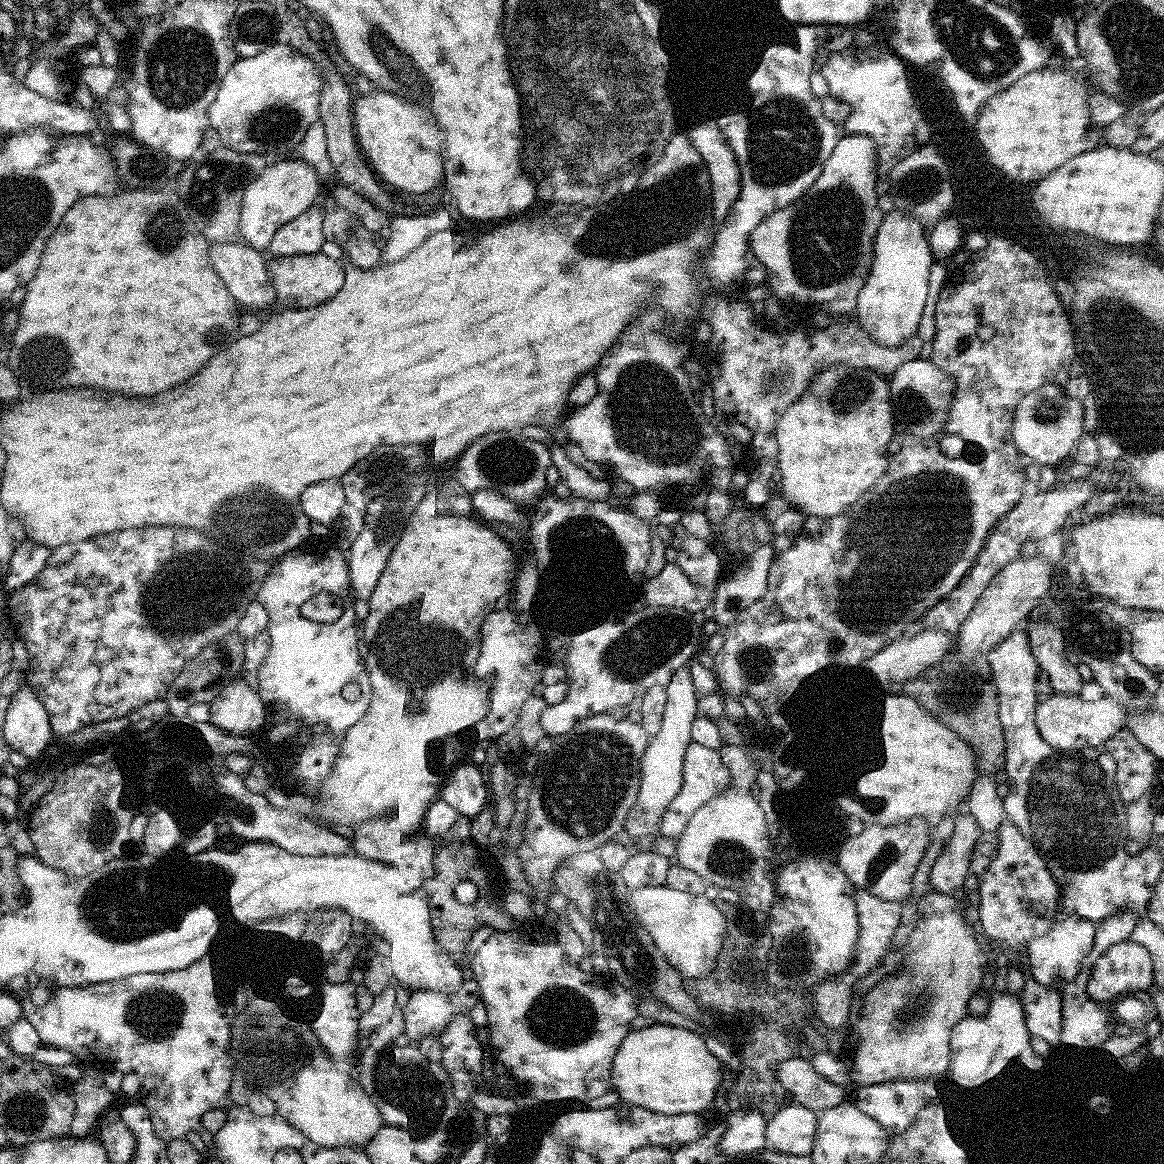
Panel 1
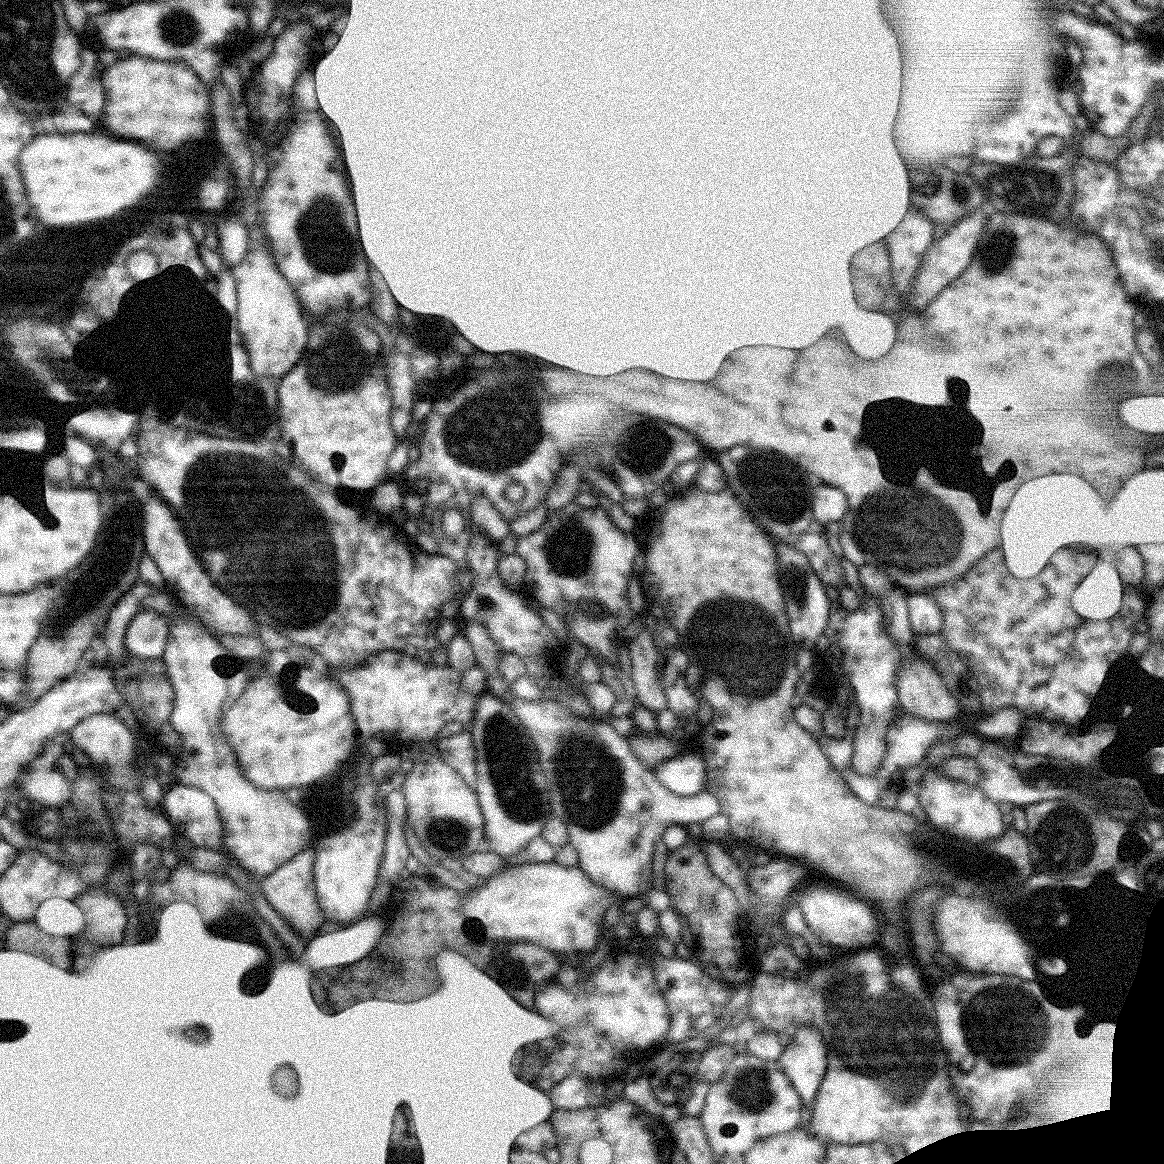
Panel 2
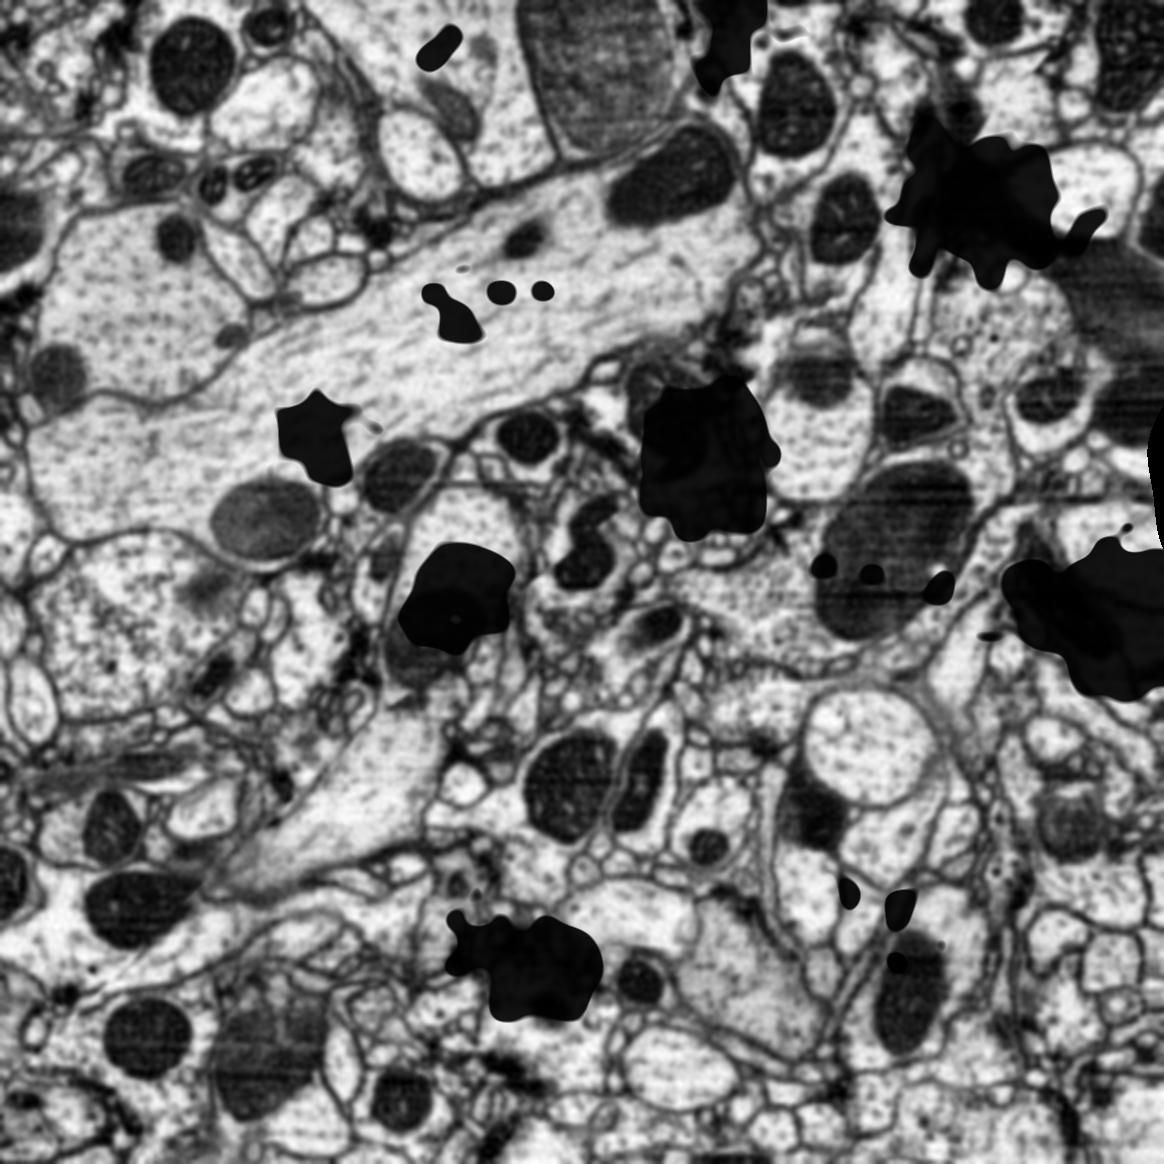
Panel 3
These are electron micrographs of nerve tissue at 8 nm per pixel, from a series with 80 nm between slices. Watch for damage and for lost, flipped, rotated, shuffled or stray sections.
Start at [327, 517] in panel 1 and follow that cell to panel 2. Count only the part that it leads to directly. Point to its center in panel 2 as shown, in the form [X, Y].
[830, 505]

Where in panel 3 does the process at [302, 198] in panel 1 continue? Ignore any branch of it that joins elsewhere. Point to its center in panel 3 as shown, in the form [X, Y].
[270, 219]

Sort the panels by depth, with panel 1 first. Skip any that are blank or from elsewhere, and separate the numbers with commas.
1, 3, 2

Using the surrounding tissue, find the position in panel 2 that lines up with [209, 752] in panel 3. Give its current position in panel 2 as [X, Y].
[965, 763]

